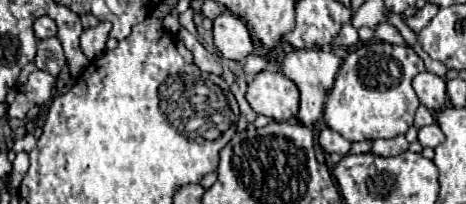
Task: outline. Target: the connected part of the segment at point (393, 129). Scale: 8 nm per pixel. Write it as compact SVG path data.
M386 42L360 44L344 60L336 84L324 104L326 124L350 142L394 138L404 134L414 122L420 100L412 88L412 78L426 70L424 62L406 46Z

